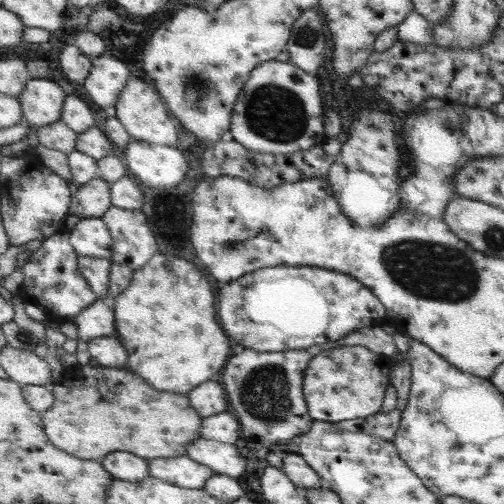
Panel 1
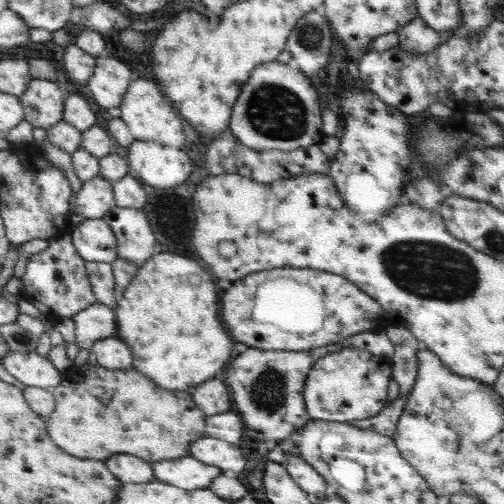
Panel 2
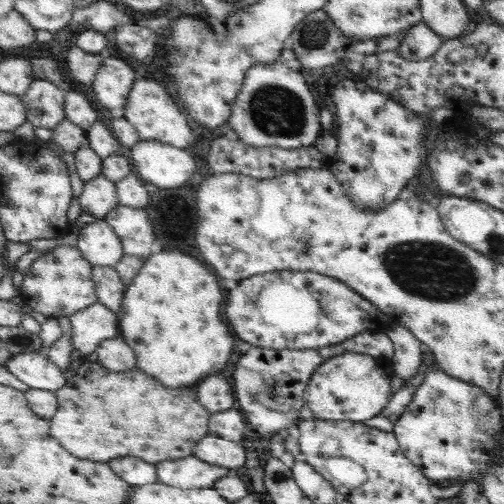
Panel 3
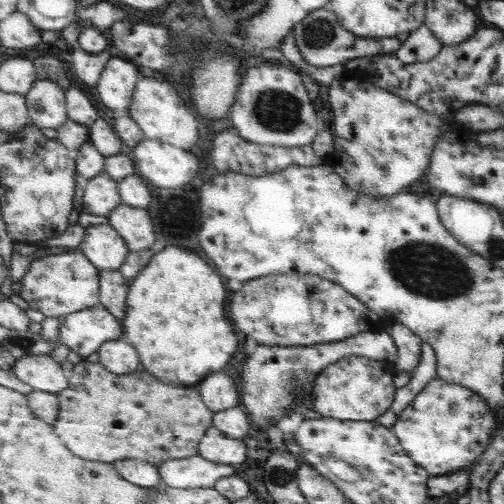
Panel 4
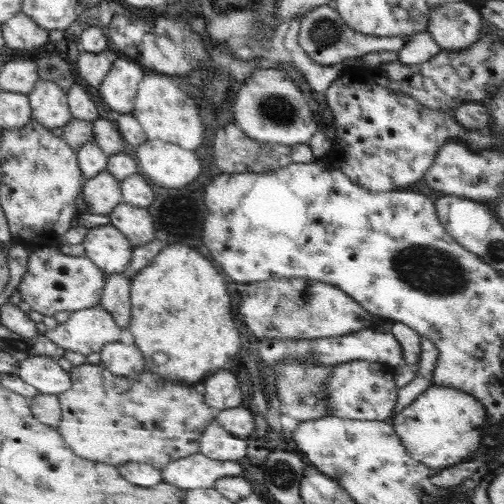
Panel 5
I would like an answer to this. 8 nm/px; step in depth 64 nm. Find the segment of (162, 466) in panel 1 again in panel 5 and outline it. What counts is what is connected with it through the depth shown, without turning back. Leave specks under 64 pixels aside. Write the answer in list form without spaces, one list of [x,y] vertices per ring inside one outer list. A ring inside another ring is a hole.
[[[193,454],[189,458],[179,458],[161,468],[161,478],[181,490],[201,490],[213,488],[219,478],[241,476],[243,468],[237,462],[215,462],[205,454]]]

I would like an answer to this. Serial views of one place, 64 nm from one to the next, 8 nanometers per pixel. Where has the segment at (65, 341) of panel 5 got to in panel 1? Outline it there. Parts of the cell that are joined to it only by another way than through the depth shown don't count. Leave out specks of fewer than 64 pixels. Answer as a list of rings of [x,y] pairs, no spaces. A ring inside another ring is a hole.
[[[95,300],[89,308],[73,318],[73,324],[77,326],[77,340],[83,340],[85,344],[91,338],[109,338],[115,336],[115,310],[109,302]]]

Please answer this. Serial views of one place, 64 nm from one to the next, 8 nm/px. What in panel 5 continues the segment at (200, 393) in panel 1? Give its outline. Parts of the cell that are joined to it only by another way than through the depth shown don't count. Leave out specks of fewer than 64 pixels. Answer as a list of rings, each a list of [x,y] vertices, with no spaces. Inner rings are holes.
[[[225,368],[207,376],[201,384],[205,386],[203,400],[215,412],[221,412],[227,408],[239,408],[243,404],[235,376],[231,372],[227,372]]]

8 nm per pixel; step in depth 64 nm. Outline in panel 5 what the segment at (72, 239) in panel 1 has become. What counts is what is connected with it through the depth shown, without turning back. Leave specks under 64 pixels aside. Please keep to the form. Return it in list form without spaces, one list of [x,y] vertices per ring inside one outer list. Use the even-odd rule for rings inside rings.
[[[97,226],[89,228],[81,242],[85,256],[93,260],[103,274],[125,274],[133,248],[127,238],[115,226]]]

